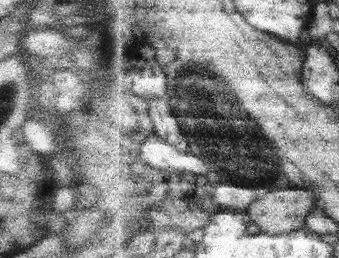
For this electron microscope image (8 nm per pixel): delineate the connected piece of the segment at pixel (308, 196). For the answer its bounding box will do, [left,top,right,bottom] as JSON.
[250,188,318,235]

